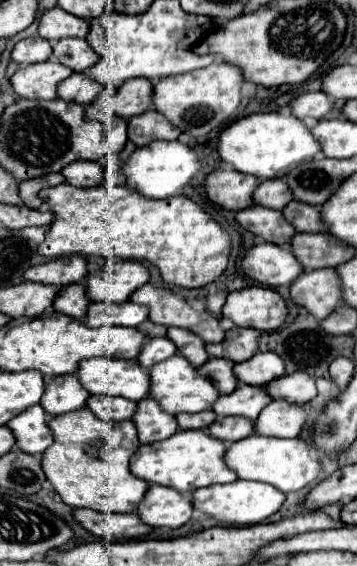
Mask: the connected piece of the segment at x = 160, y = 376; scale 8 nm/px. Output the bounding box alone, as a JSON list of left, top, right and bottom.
[149,355,219,415]

